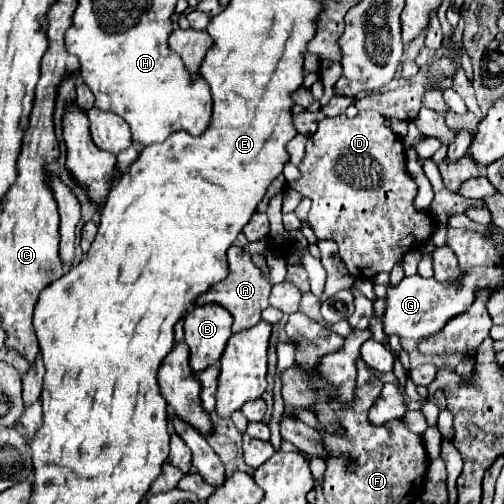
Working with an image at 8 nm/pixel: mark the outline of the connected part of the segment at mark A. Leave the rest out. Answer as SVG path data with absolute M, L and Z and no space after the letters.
M230 247L228 249L228 277L224 281L214 283L206 293L202 293L198 297L198 301L194 301L194 305L216 303L216 305L224 307L234 317L232 331L238 333L238 331L244 331L244 329L254 327L260 321L260 313L268 307L270 289L272 289L272 285L270 285L268 277L262 275L262 271L252 263L250 253L246 253L240 247Z

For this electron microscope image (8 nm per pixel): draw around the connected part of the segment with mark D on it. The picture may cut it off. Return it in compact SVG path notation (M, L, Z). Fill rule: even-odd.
M360 111L356 117L330 117L318 125L318 131L308 137L306 155L302 159L300 179L288 183L312 201L308 223L318 239L332 239L338 243L338 253L352 277L372 279L380 271L392 271L394 263L408 251L420 249L432 235L434 223L428 211L418 211L412 205L416 183L406 177L404 149L398 137L384 127L384 117L378 111Z

